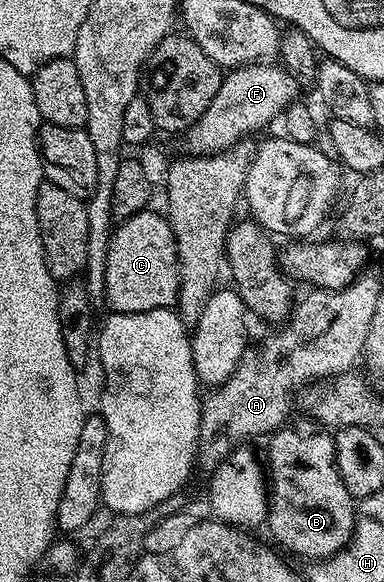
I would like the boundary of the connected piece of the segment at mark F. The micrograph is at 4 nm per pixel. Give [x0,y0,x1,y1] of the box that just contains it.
[182,63,298,155]

